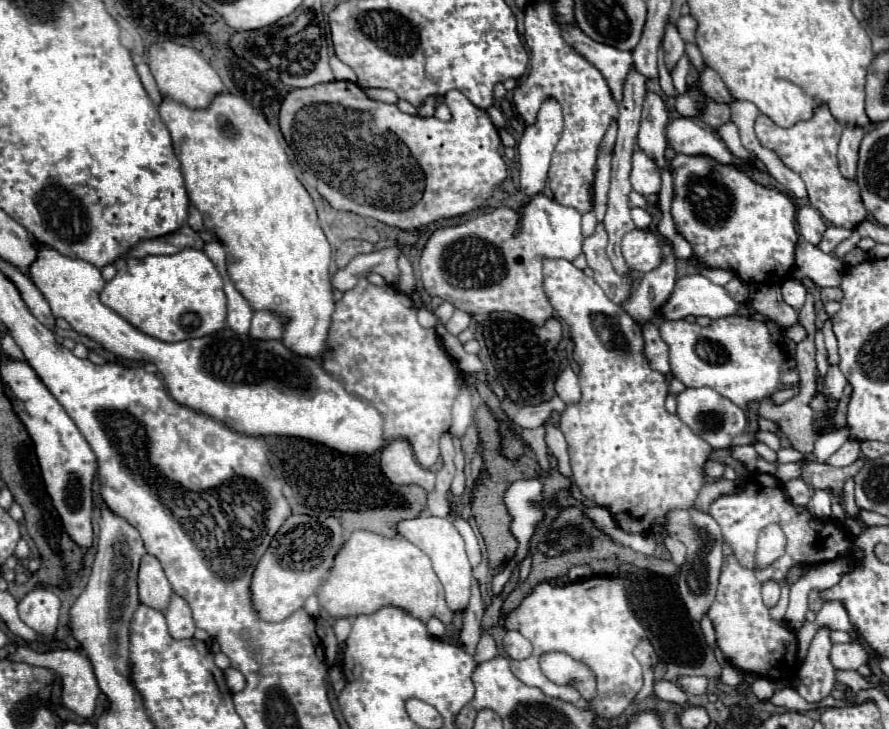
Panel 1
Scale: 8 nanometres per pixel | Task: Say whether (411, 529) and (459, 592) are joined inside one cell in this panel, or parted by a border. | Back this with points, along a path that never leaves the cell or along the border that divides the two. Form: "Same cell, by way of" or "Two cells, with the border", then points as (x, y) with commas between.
Same cell, by way of (455, 583)

